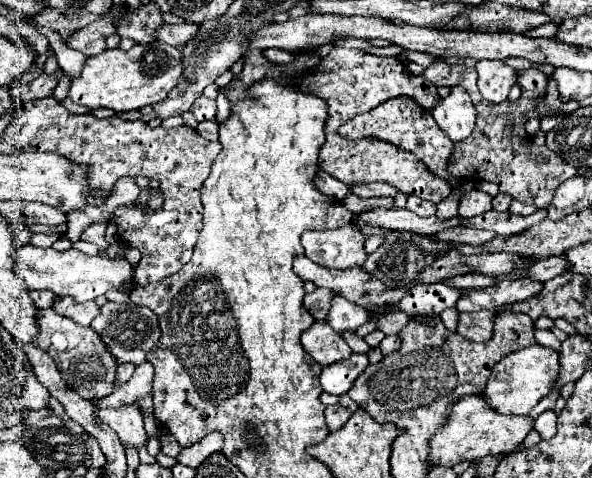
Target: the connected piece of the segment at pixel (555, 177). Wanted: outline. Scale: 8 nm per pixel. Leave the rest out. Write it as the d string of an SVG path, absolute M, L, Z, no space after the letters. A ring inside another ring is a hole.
M436 59L424 71L424 77L428 81L432 81L436 87L453 87L456 85L464 87L470 93L472 103L476 107L476 115L478 115L476 117L476 129L472 131L472 135L466 141L458 143L458 161L456 161L456 145L454 145L454 153L448 161L448 169L454 177L470 179L470 181L476 179L476 181L496 183L500 187L500 193L508 193L512 199L516 199L520 203L528 203L528 205L536 205L538 209L544 209L550 205L558 185L562 181L570 179L572 175L576 175L576 169L572 165L568 165L558 153L554 153L546 145L536 145L532 141L532 137L524 131L526 119L522 115L526 111L534 109L534 99L538 95L546 93L546 79L548 77L540 69L530 67L526 71L520 71L518 83L522 87L522 97L516 103L504 101L498 105L484 101L480 97L478 87L476 87L474 67L450 65L442 59Z

